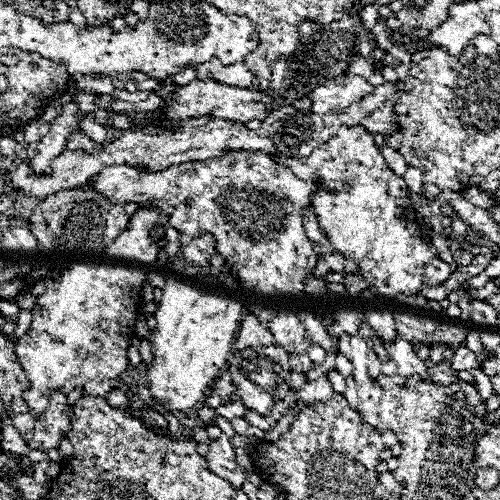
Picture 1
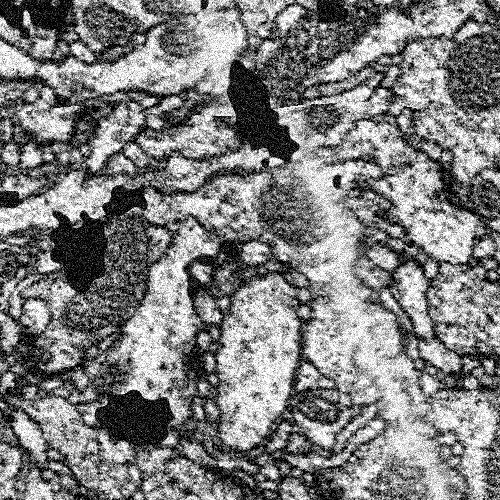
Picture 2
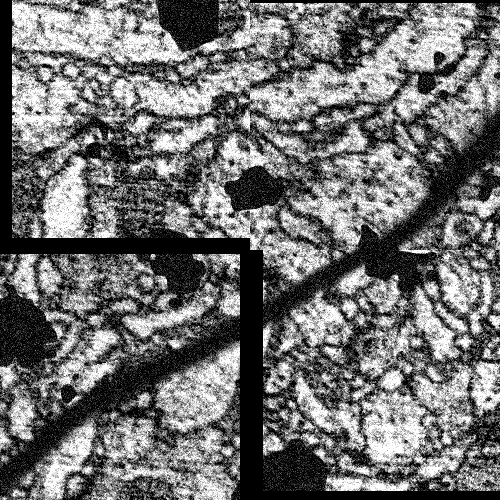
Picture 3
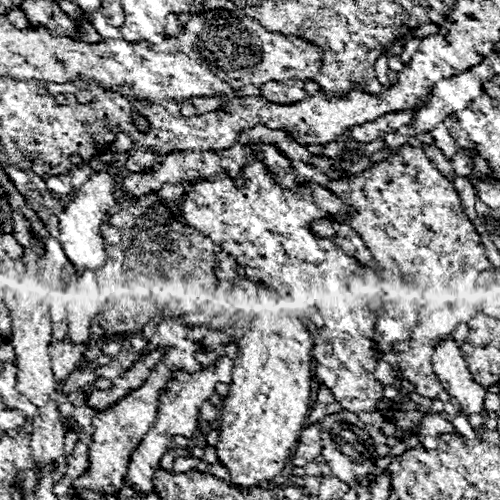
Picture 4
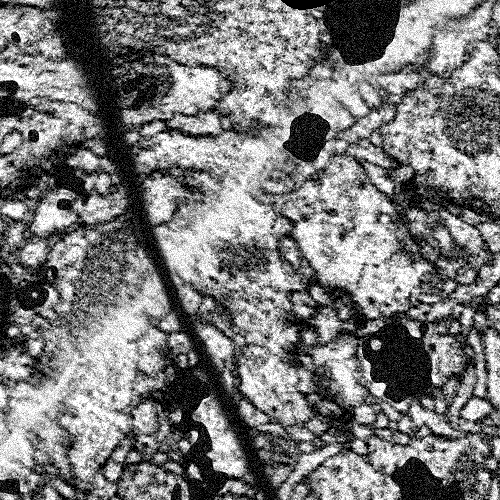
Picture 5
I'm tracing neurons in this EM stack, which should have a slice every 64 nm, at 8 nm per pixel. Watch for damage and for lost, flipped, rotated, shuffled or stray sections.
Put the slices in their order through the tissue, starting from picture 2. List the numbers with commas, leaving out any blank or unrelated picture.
2, 1, 5, 4, 3

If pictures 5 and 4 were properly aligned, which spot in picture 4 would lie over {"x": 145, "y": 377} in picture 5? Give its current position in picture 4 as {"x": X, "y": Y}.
{"x": 181, "y": 374}

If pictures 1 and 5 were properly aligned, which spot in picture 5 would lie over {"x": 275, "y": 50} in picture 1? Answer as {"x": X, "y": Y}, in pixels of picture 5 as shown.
{"x": 245, "y": 100}

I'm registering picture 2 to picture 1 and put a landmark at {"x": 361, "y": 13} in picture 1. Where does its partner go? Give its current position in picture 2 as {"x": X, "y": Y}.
{"x": 349, "y": 2}

